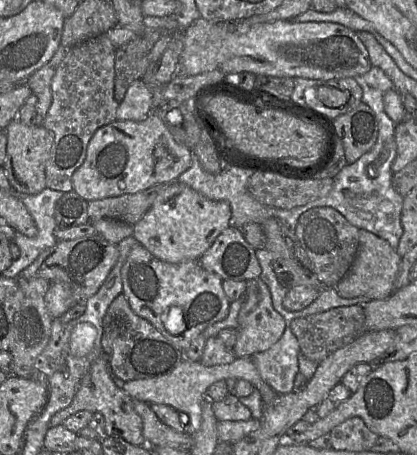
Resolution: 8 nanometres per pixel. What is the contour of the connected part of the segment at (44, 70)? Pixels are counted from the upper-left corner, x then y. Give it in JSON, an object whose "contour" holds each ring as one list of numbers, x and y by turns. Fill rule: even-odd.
{"contour":[[60,45,52,58,26,80,27,86,31,88,32,93,34,93,38,98,38,102,35,106,37,112,35,125,43,125,52,103,52,79,67,51,68,48]]}

